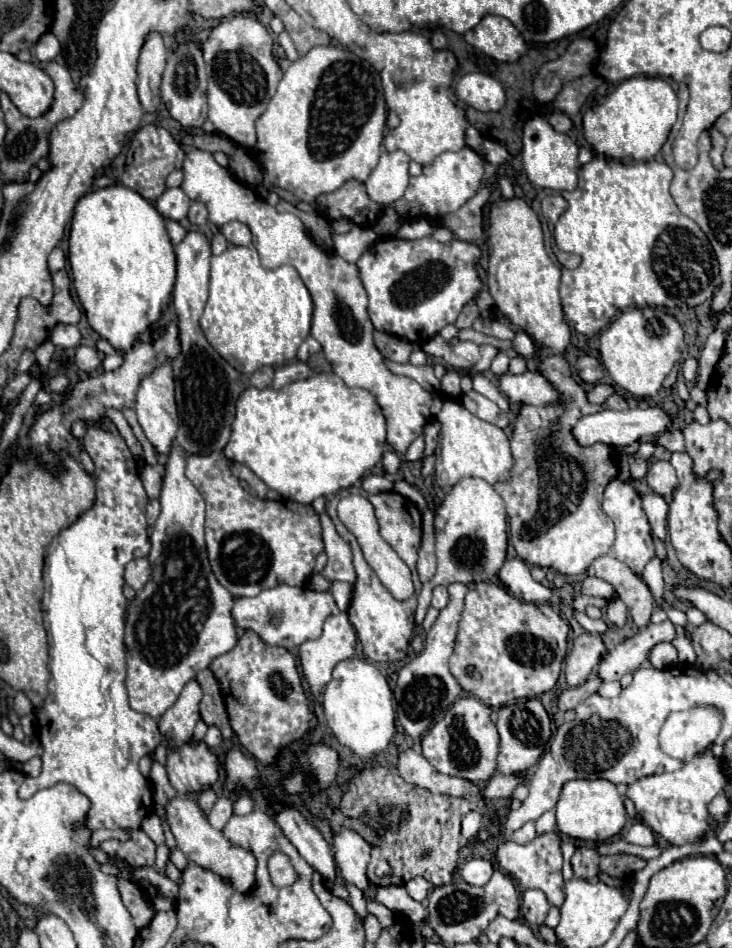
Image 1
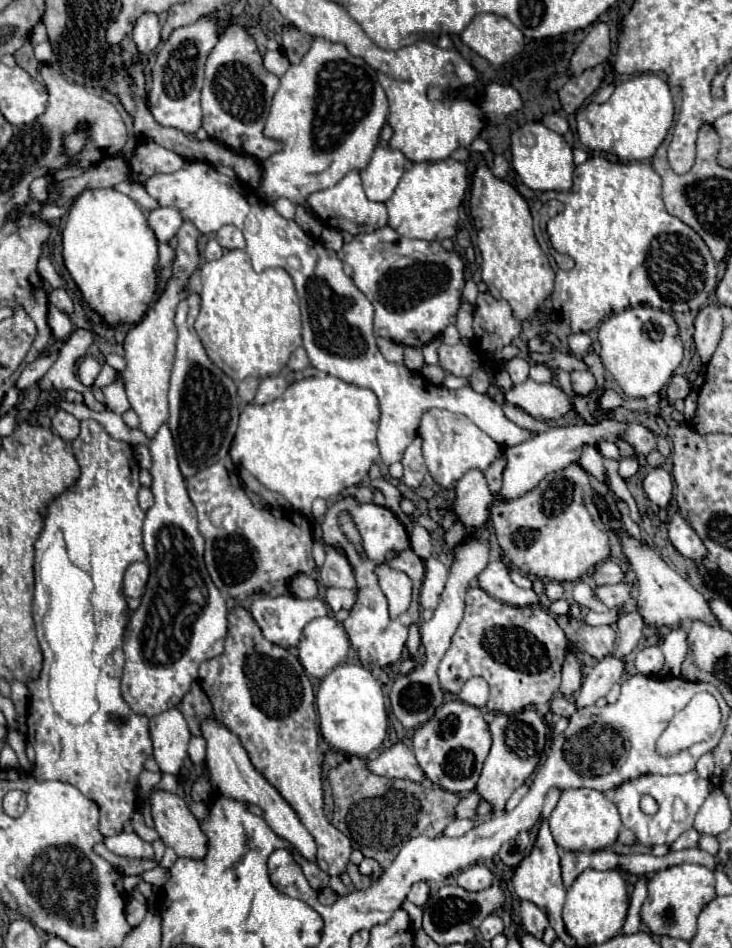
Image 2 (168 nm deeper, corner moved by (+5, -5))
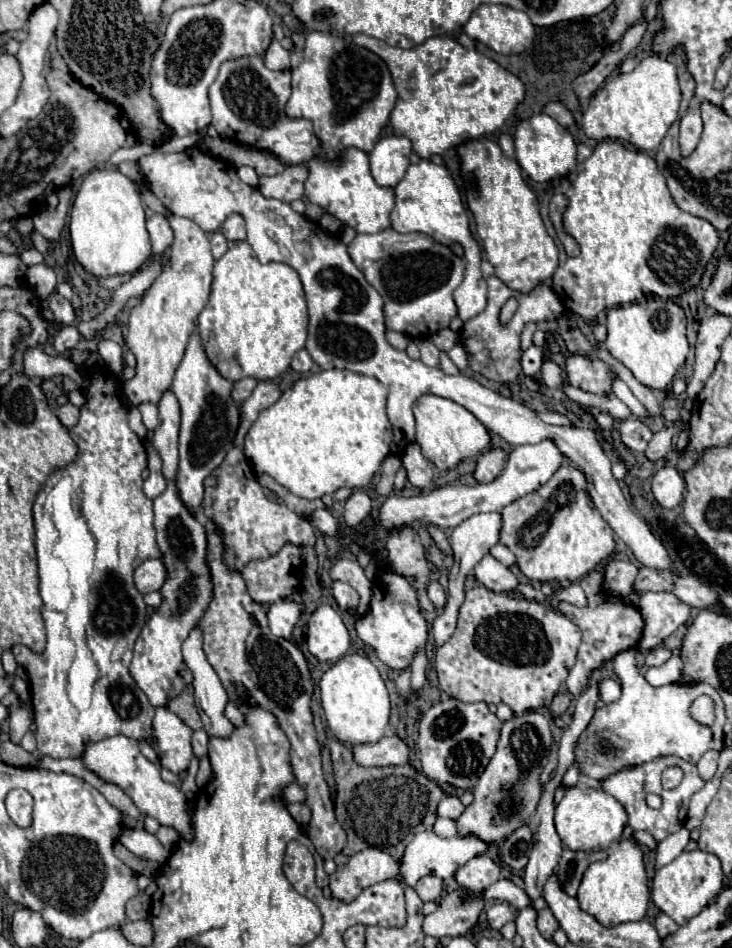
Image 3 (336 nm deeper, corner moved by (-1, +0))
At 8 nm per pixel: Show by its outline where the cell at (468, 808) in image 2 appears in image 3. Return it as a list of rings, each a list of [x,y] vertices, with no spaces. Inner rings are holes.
[[[445,796],[445,800],[441,800],[441,804],[437,808],[437,814],[443,816],[443,818],[457,820],[463,810],[465,810],[465,806],[463,806],[463,802],[457,796]]]

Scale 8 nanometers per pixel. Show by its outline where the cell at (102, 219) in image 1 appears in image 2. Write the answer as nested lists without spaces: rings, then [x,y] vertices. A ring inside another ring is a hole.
[[[113,187],[105,189],[85,189],[71,205],[67,225],[63,229],[63,259],[65,267],[69,269],[73,281],[83,293],[83,299],[99,313],[109,325],[117,323],[137,323],[149,303],[153,301],[155,285],[157,285],[157,239],[155,233],[149,229],[143,211],[137,203],[115,191]]]

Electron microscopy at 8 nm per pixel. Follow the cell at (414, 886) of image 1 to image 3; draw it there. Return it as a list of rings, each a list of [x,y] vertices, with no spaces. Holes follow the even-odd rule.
[[[425,876],[417,882],[415,890],[423,902],[429,902],[429,900],[437,902],[443,894],[443,882],[437,876]]]

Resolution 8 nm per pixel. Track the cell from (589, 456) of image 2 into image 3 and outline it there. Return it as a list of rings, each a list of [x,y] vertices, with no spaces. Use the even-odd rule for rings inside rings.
[[[541,412],[537,414],[545,424],[555,424],[555,426],[573,426],[573,422],[563,416],[563,414],[557,414],[557,412]]]

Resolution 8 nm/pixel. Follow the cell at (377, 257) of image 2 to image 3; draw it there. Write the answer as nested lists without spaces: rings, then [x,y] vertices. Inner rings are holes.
[[[387,228],[379,234],[357,234],[347,250],[367,282],[383,298],[387,330],[403,332],[409,338],[429,338],[447,328],[457,316],[453,292],[463,282],[465,264],[449,246],[421,232],[399,234]]]

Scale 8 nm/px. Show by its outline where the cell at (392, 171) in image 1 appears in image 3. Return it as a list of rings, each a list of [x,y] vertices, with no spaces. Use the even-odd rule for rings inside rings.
[[[383,136],[369,154],[371,176],[383,188],[395,188],[405,176],[411,156],[411,142],[403,136]]]

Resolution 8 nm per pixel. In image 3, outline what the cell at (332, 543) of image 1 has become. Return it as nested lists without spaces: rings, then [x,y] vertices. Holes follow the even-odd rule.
[[[347,558],[335,560],[329,568],[329,578],[351,584],[361,596],[361,602],[357,606],[357,614],[361,616],[367,612],[367,606],[371,600],[371,580],[365,576],[363,568],[355,560],[347,560]]]

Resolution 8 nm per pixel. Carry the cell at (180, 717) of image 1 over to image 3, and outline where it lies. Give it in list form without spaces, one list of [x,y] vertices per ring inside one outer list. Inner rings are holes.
[[[157,708],[153,718],[153,748],[159,756],[163,768],[181,774],[187,770],[193,750],[191,750],[193,730],[169,708]]]

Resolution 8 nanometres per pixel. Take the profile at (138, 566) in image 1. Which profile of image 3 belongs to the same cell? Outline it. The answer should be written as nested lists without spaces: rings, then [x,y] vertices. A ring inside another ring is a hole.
[[[145,560],[135,570],[135,588],[141,594],[157,592],[165,582],[165,566],[161,560]]]

